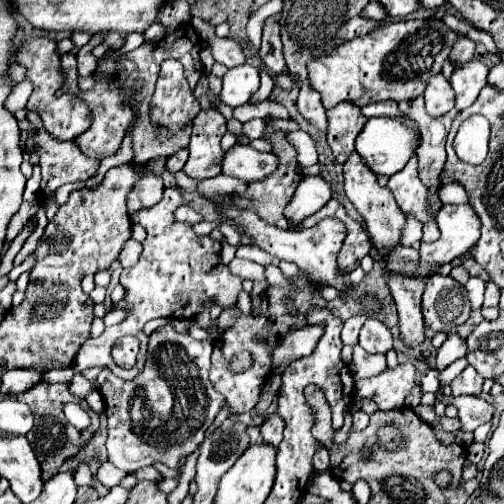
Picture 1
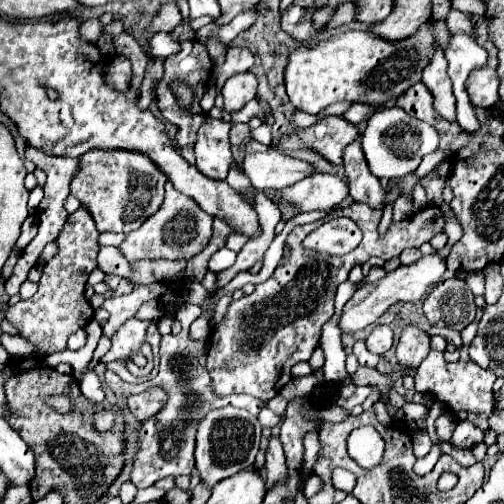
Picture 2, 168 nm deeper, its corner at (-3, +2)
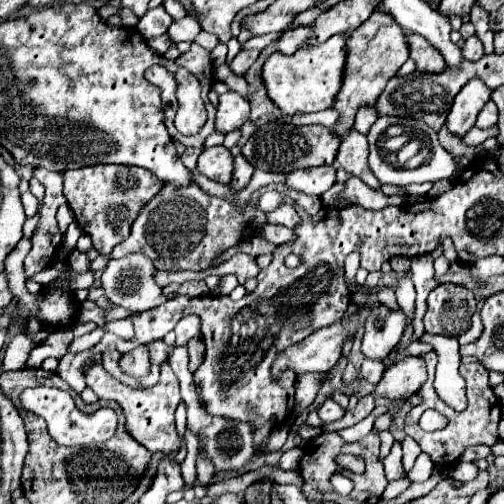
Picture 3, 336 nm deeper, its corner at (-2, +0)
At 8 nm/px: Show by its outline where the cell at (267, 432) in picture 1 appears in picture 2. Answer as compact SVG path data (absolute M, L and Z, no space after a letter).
M278 436L270 438L268 444L268 452L266 452L266 482L268 488L272 484L276 484L276 480L284 480L284 472L286 472L286 458L284 458L284 450L282 450L282 442Z

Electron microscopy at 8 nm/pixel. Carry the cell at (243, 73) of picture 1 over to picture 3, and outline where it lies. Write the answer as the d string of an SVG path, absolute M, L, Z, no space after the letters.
M229 90L219 96L215 130L219 130L221 134L229 134L233 130L239 130L247 122L247 118L249 118L249 102L241 94Z

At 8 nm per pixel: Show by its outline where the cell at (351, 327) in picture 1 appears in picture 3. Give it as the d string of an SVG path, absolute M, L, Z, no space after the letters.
M367 358L367 360L363 362L363 366L361 366L361 376L363 376L367 382L371 382L371 384L379 384L383 372L385 372L385 366L383 366L379 360L369 360L369 358Z

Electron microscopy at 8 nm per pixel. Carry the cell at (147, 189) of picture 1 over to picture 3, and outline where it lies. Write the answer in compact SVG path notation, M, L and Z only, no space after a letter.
M97 164L79 170L69 170L63 174L63 194L69 208L73 210L75 222L85 234L91 236L93 248L101 256L109 256L113 246L123 242L131 230L131 222L137 218L139 210L163 188L163 182L155 178L149 170L119 164Z

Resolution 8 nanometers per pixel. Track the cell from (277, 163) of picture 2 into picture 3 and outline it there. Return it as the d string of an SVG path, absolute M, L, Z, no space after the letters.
M319 166L311 170L295 170L287 174L287 186L305 194L321 196L335 184L337 166Z

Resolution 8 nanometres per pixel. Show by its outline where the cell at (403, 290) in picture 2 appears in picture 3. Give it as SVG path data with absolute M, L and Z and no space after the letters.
M353 314L347 322L335 322L327 330L319 330L299 344L281 350L271 364L271 378L277 380L285 370L293 370L297 376L307 372L327 372L341 358L341 346L347 332L357 330L361 314Z

